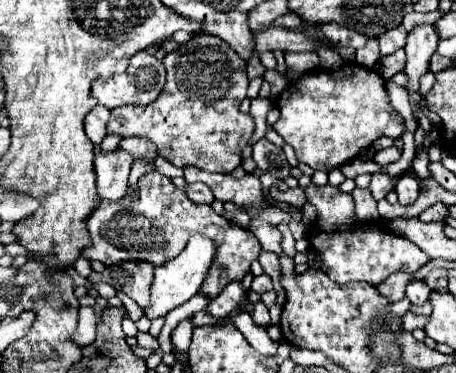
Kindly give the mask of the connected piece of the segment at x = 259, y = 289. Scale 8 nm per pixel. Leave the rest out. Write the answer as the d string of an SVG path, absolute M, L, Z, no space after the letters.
M266 273L254 277L254 281L252 281L252 291L254 293L264 293L264 291L270 291L270 289L272 289L272 279Z

